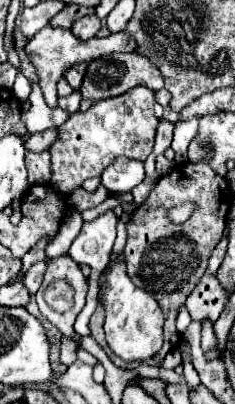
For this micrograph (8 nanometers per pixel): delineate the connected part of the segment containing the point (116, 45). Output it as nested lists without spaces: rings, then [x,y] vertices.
[[[45,26],[43,30],[39,30],[25,46],[25,52],[29,56],[29,60],[33,62],[37,76],[39,76],[39,86],[43,90],[45,102],[49,108],[57,108],[57,90],[55,84],[57,80],[63,76],[63,70],[77,64],[77,62],[91,62],[99,56],[111,54],[111,52],[133,52],[135,50],[135,40],[127,34],[127,32],[117,32],[117,34],[109,34],[105,38],[91,38],[91,40],[79,40],[77,36],[73,36],[71,30],[65,28],[53,28],[53,26]]]

